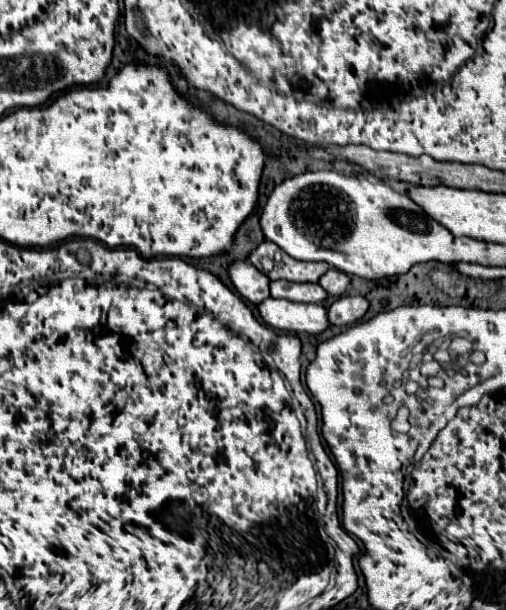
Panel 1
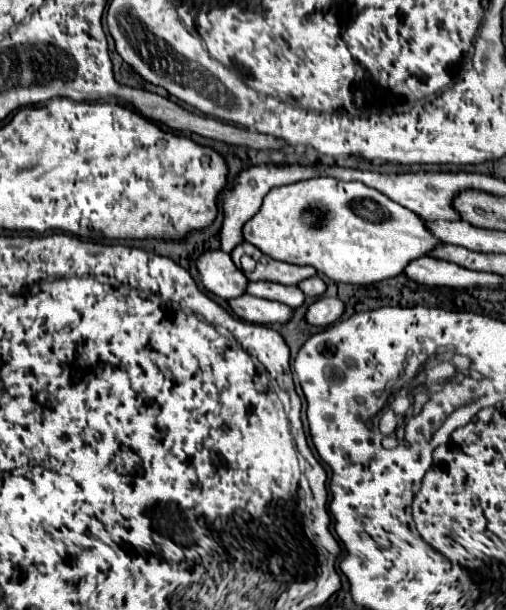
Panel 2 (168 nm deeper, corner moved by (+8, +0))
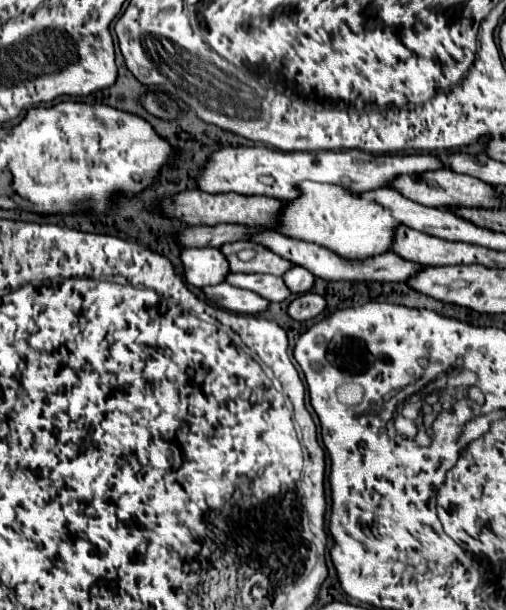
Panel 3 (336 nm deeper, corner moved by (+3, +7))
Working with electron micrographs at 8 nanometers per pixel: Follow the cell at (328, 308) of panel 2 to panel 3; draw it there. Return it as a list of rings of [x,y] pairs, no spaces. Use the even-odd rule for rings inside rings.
[[[308,292],[308,294],[302,294],[296,300],[292,300],[292,304],[288,306],[288,314],[294,320],[304,322],[304,320],[316,318],[320,312],[324,312],[324,308],[326,308],[326,298],[320,294]]]

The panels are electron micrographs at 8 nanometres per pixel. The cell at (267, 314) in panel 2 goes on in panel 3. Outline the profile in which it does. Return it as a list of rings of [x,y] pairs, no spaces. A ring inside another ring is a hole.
[[[228,282],[204,288],[204,292],[206,292],[206,298],[216,306],[222,306],[238,314],[260,314],[270,306],[270,300],[264,300],[260,294],[230,286]]]

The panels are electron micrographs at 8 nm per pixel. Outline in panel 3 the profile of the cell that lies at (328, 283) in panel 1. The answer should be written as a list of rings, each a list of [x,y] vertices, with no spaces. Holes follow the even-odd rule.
[[[292,268],[290,272],[286,272],[284,276],[284,282],[286,286],[294,292],[294,294],[304,294],[304,292],[310,292],[310,288],[314,286],[314,274],[312,272],[306,272],[306,268]]]

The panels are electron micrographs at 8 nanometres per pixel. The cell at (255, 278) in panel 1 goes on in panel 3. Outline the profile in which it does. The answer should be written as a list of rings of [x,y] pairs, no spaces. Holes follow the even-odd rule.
[[[186,248],[182,250],[182,264],[186,282],[204,288],[204,286],[216,286],[226,280],[230,274],[228,258],[218,248]]]

